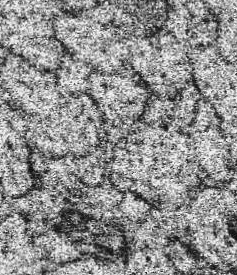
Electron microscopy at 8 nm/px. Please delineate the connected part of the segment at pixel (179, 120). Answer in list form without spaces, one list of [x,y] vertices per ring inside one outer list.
[[[190,78],[190,80],[184,84],[184,90],[182,90],[180,100],[174,104],[174,110],[172,110],[172,116],[170,116],[172,124],[174,124],[178,130],[186,132],[188,126],[190,126],[190,122],[192,122],[192,118],[194,118],[194,114],[196,114],[196,110],[198,110],[198,102],[202,102],[202,100],[204,100],[204,98],[202,98],[200,90],[196,88],[194,78]]]

